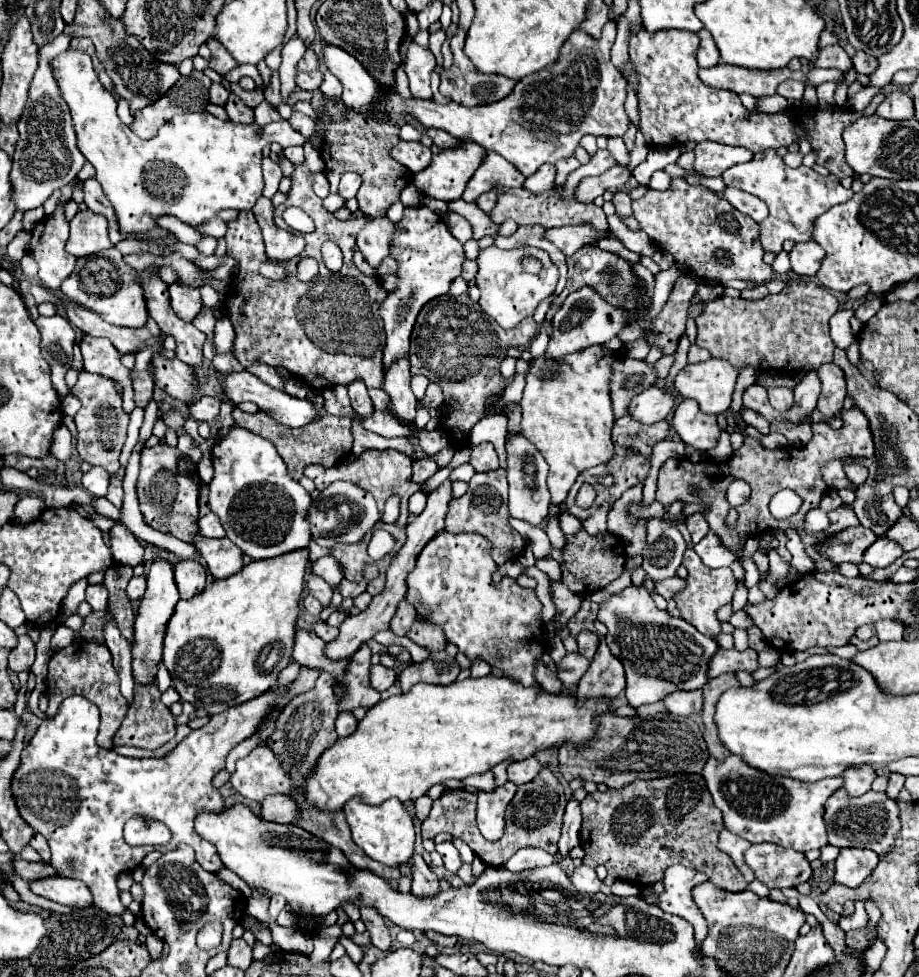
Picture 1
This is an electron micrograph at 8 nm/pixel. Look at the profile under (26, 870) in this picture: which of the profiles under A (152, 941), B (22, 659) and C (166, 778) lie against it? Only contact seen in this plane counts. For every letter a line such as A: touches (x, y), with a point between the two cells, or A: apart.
A: apart
B: apart
C: touches (54, 867)

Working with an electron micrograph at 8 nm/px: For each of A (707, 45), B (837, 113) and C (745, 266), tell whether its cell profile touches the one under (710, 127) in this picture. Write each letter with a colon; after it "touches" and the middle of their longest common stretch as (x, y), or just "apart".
A: touches (697, 50)
B: touches (791, 127)
C: apart

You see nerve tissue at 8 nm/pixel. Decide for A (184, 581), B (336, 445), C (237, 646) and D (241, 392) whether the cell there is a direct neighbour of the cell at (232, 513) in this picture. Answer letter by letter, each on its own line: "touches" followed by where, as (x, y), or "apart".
A: apart
B: touches (273, 445)
C: touches (282, 555)
D: apart

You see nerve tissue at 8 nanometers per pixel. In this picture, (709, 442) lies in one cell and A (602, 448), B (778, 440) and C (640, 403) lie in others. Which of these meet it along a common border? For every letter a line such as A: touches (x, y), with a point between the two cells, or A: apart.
A: apart
B: apart
C: touches (674, 406)

